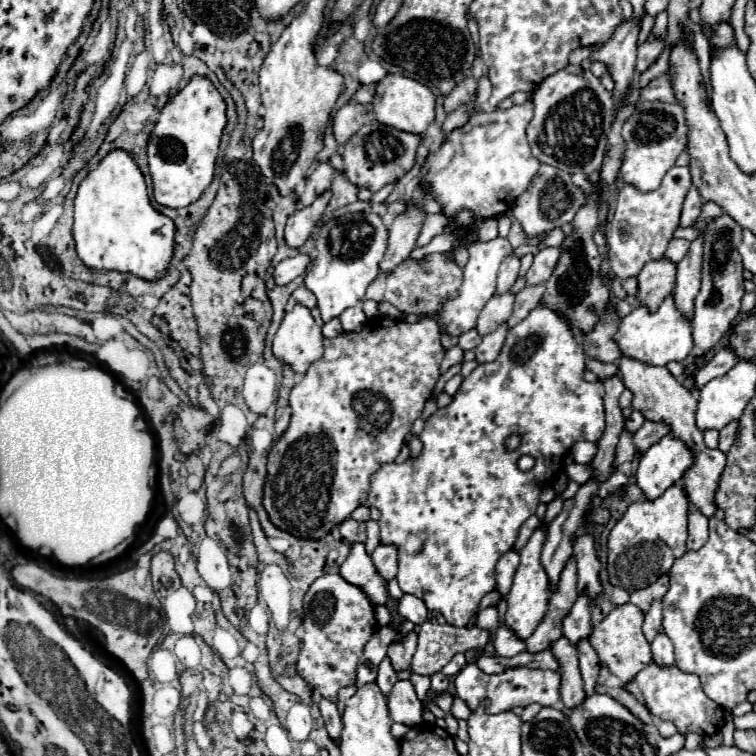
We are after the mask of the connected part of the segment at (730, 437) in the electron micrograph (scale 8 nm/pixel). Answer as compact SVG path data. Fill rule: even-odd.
M732 421L732 423L728 423L722 431L720 431L720 443L718 443L718 449L720 451L728 451L730 449L730 445L734 443L734 439L736 439L736 427L738 427L738 421Z

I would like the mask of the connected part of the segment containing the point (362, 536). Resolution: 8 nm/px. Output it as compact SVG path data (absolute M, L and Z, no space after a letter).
M346 519L344 523L340 523L340 535L344 541L352 543L364 543L366 541L366 525L354 519Z

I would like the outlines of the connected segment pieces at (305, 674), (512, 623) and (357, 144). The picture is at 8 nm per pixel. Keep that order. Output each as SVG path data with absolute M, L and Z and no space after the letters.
M338 573L322 575L304 595L302 623L306 635L300 643L296 671L314 691L336 703L338 691L356 683L356 665L364 645L380 629L374 617L374 605L358 587L346 583Z
M538 527L534 531L534 535L528 539L528 543L524 545L524 549L520 551L520 565L514 573L514 583L512 583L508 599L506 599L508 609L504 615L504 625L510 627L512 631L516 631L516 637L524 639L524 641L534 633L538 623L544 619L546 609L548 609L548 599L550 599L548 575L540 563L540 551L542 551L544 539L546 539L546 531L542 527Z
M378 121L368 123L368 125L360 127L360 131L356 131L356 135L352 135L352 139L344 145L344 151L342 151L344 175L356 187L378 191L384 185L398 181L404 173L408 173L412 169L418 143L420 143L418 135L398 131L398 129L382 125Z

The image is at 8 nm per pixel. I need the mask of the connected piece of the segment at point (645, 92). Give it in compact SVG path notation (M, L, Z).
M664 75L652 79L646 87L640 89L640 101L666 101L676 103L676 97L672 93L672 87Z

